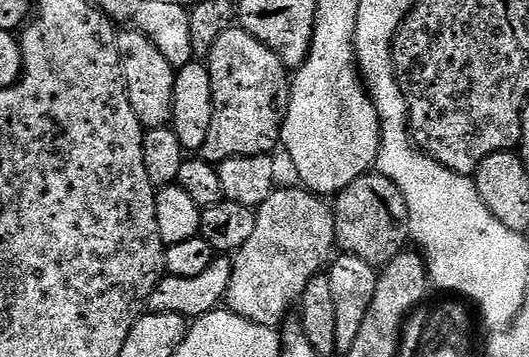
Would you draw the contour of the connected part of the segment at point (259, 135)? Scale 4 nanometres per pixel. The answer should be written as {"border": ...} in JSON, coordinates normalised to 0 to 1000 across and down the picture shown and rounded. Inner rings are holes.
{"border":[[[439,76],[408,109],[393,154],[393,190],[401,221],[401,345],[393,356],[393,384],[378,420],[382,448],[410,457],[433,440],[509,431],[516,406],[529,395],[537,275],[544,261],[544,193],[512,137],[499,132],[456,76]]]}

